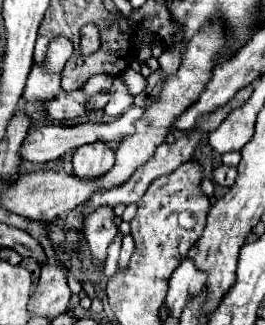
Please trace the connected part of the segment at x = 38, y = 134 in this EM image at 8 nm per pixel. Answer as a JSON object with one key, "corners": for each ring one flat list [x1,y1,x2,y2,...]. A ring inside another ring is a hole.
{"corners":[[132,106,128,112,124,112,120,118,112,120,110,124,92,124,92,122,86,122,86,124,74,124,74,126,54,126,54,124,52,126,42,126,42,128,32,130,26,136,20,154,22,154,22,158,26,158,30,162,48,162,48,160,58,160,64,152,80,148,84,144,122,140,122,138,134,134,134,124,138,122,138,118,142,118,142,114,144,114,142,106]]}

